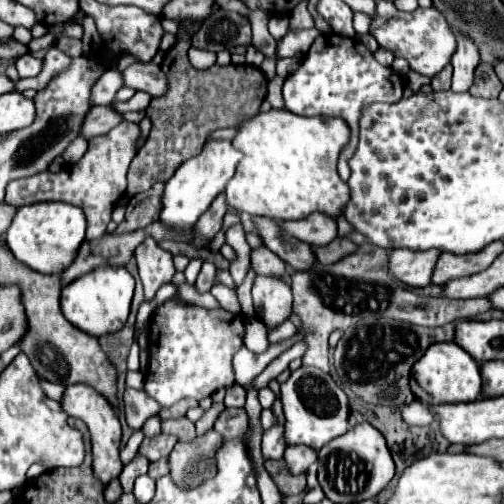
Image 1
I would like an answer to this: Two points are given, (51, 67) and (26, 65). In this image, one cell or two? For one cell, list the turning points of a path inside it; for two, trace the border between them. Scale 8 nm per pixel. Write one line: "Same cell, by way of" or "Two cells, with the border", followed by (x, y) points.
Two cells, with the border (21, 79), (35, 78), (41, 72), (42, 64), (44, 63), (42, 57)

